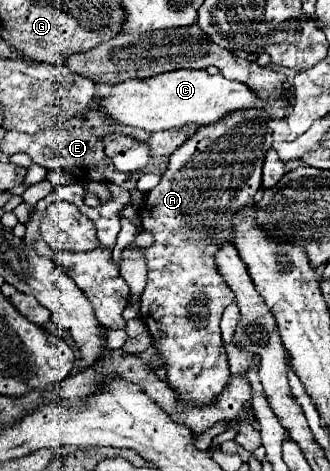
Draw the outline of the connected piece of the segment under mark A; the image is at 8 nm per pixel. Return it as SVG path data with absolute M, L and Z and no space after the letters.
M255 106L251 112L233 112L227 116L227 120L219 120L219 124L197 128L197 132L173 152L161 182L141 204L143 228L155 236L155 244L145 254L149 278L145 292L141 294L141 320L149 328L153 344L167 364L167 382L175 392L179 392L179 396L183 396L183 400L193 404L211 404L211 400L223 392L231 378L219 322L223 310L235 302L235 294L219 276L213 254L221 244L229 242L233 214L249 204L261 188L263 156L271 148L271 134L273 132L259 106Z

